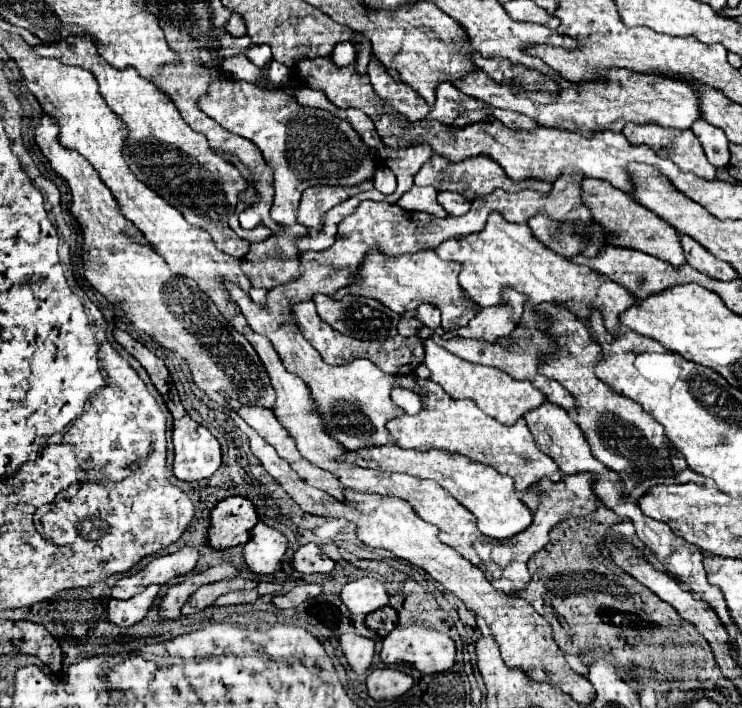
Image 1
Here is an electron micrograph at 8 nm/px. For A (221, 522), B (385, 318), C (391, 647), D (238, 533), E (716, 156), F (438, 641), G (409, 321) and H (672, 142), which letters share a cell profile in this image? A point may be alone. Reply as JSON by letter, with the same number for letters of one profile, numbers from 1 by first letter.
{"A":1,"B":2,"C":3,"D":1,"E":4,"F":3,"G":5,"H":6}

